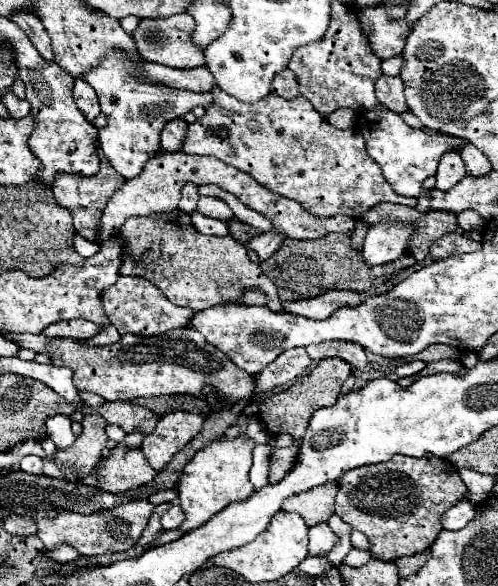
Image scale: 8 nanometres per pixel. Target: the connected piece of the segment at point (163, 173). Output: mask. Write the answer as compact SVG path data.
M163 153L155 159L149 159L149 163L143 167L141 175L135 179L129 179L115 195L111 197L107 209L103 211L101 221L101 237L99 241L105 241L105 237L111 237L111 233L119 231L119 227L127 221L127 217L135 215L159 215L159 213L171 213L177 209L177 197L181 195L183 183L193 181L195 185L215 183L221 189L233 193L241 203L251 207L253 211L259 211L273 223L273 231L289 237L289 239L317 239L327 233L345 233L351 235L355 229L355 219L349 215L335 215L327 219L311 217L307 211L301 209L301 205L293 199L281 197L277 193L271 193L269 189L261 187L251 175L219 161L217 157L205 157L205 155L185 155L185 153Z

